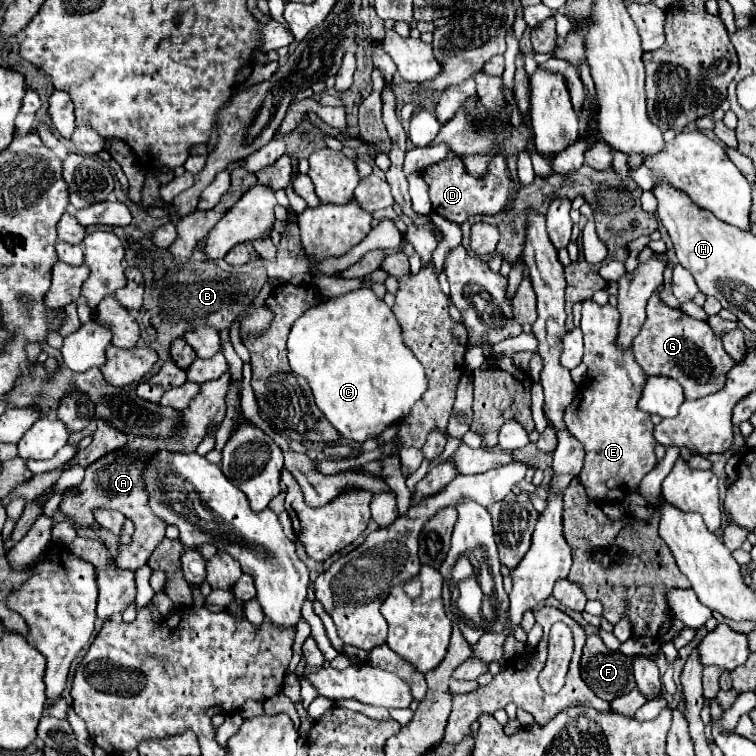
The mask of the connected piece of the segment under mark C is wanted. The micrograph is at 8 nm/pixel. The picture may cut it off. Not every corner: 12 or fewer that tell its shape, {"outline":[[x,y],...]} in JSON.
{"outline":[[322,300],[292,370],[340,436],[376,438],[428,386],[386,302]]}

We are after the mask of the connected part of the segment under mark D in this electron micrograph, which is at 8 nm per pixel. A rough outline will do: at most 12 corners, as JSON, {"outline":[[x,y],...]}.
{"outline":[[450,152],[424,168],[434,212],[464,224],[508,204],[512,180],[504,156],[486,178]]}

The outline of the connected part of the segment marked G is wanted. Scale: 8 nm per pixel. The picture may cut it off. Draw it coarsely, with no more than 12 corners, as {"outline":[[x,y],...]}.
{"outline":[[652,294],[634,358],[686,400],[724,388],[734,360],[708,322]]}

